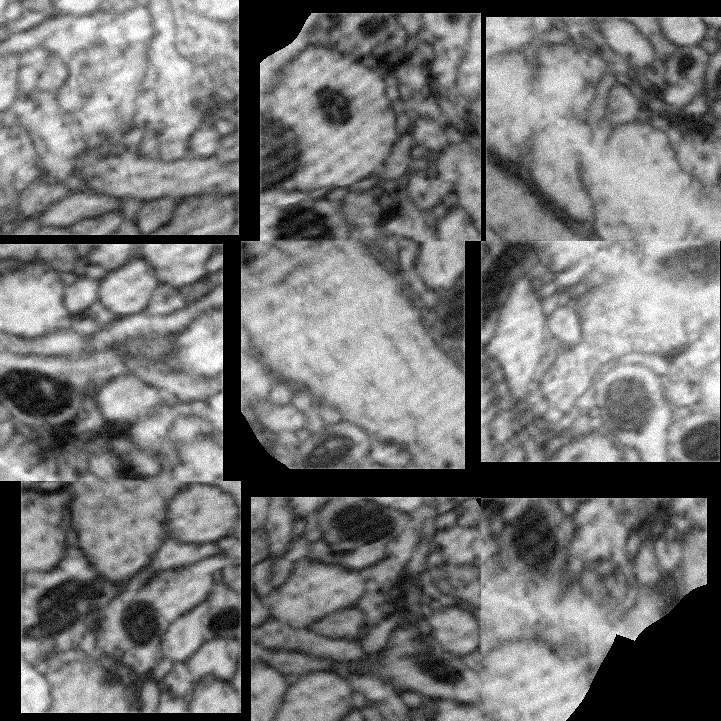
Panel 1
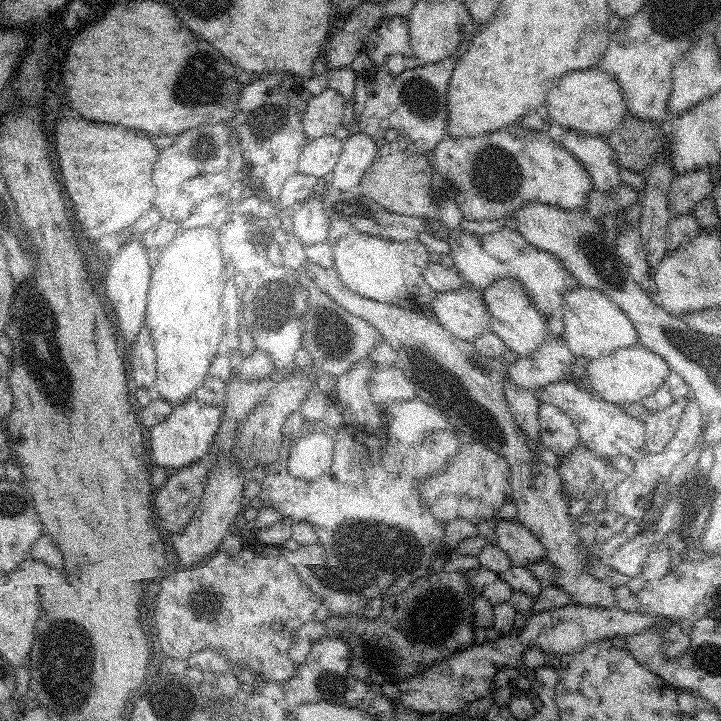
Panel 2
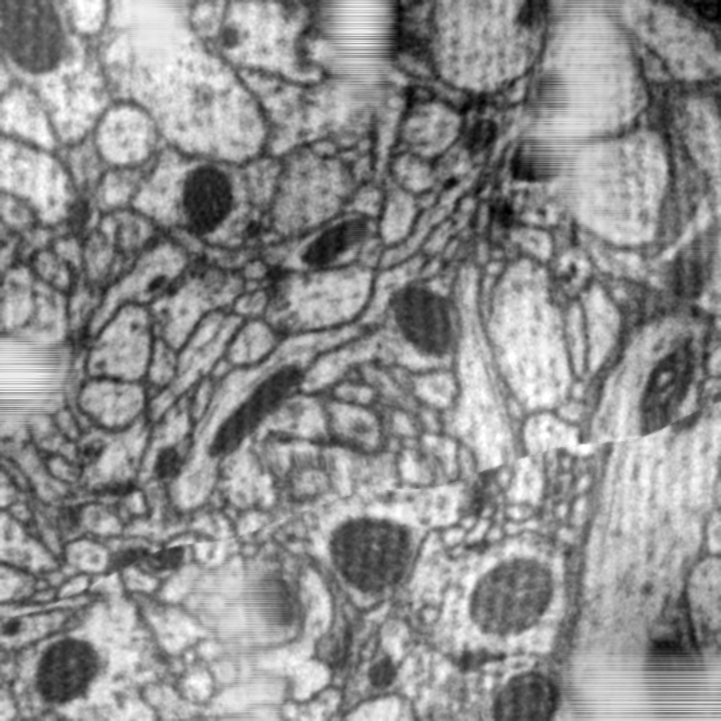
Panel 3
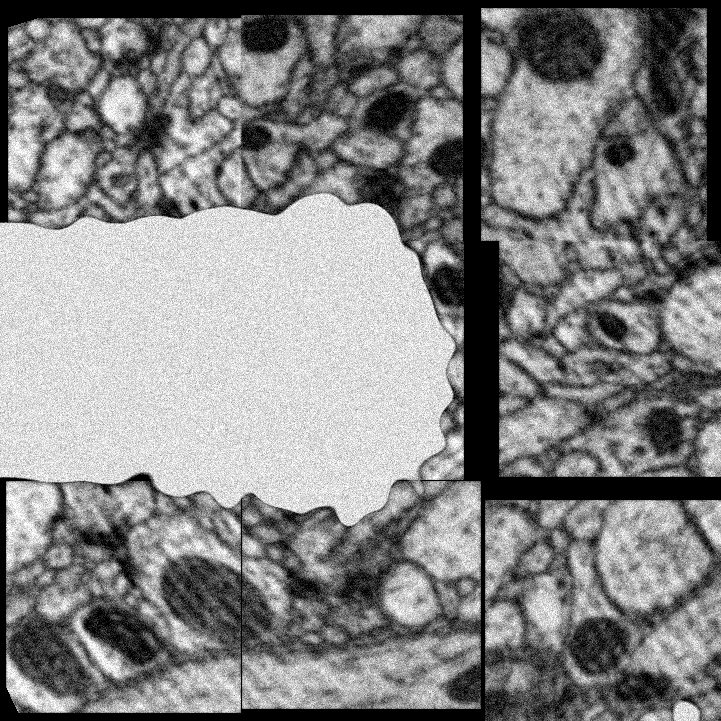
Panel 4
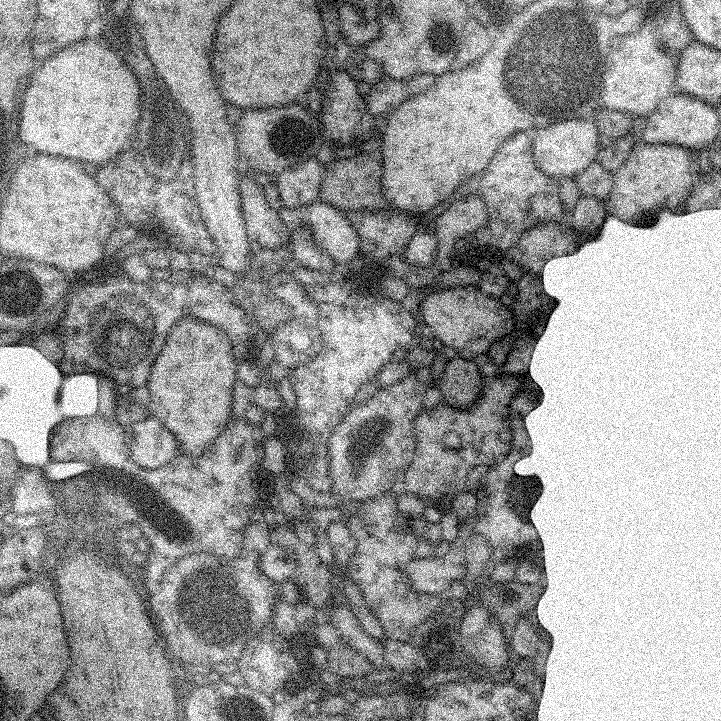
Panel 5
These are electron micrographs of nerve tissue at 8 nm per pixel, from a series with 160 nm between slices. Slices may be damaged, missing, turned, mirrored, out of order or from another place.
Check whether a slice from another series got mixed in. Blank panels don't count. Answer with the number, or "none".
none

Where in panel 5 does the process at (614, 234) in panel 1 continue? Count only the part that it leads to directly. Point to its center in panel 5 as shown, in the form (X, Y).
(189, 385)

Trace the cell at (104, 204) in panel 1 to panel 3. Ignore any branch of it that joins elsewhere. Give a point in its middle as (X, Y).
(173, 590)

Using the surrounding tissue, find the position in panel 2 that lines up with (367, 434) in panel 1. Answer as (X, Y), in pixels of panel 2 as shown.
(48, 527)

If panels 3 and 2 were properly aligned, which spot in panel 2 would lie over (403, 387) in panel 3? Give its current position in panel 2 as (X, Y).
(314, 367)

